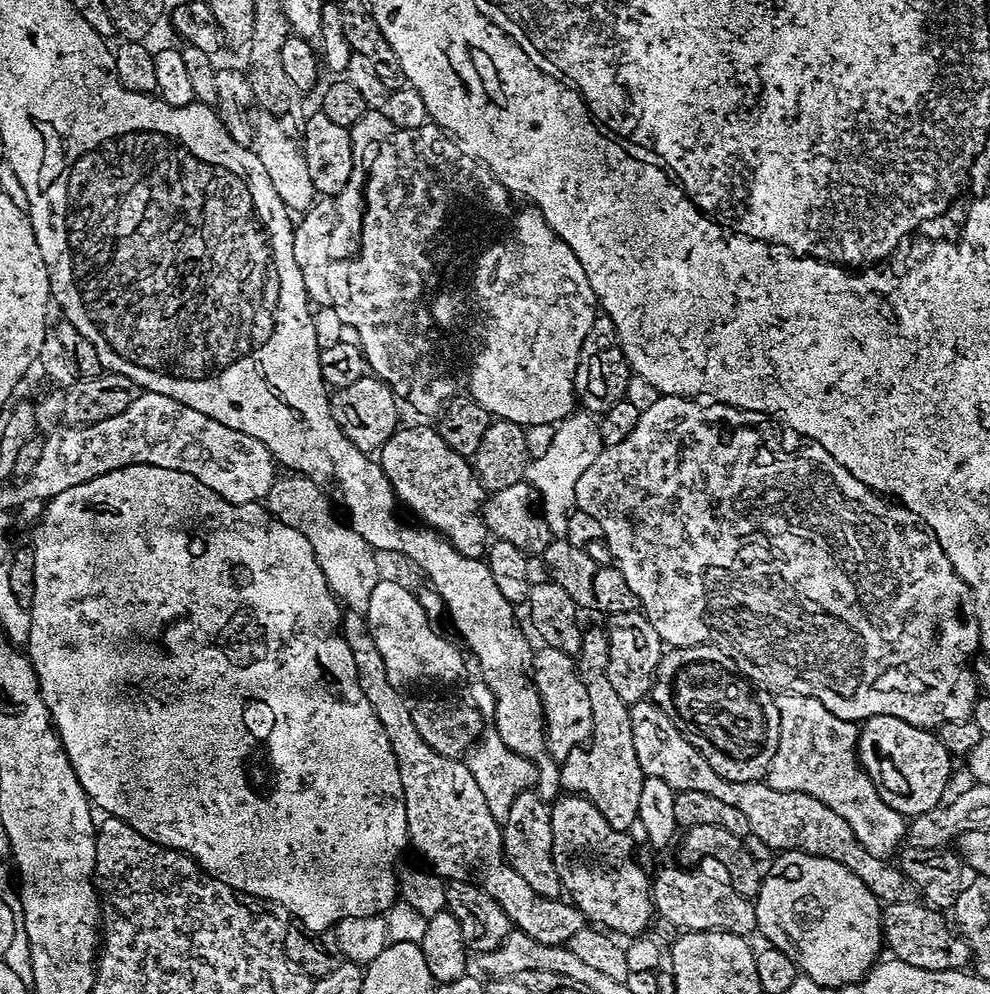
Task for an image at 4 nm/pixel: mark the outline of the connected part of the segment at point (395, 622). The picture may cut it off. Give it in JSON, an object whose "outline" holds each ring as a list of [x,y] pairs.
{"outline":[[[381,578],[370,593],[366,619],[374,646],[378,646],[382,654],[386,675],[396,688],[409,690],[412,687],[424,688],[427,684],[452,684],[463,678],[465,653],[432,629],[427,610],[406,585]]]}

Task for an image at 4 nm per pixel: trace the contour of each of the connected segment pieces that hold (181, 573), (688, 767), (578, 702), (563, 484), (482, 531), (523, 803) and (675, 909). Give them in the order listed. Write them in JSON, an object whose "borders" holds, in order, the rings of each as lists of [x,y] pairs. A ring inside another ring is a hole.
{"borders":[[[[126,466],[114,470],[110,474],[102,474],[90,482],[82,482],[82,486],[70,486],[70,490],[62,490],[53,500],[43,505],[44,513],[32,532],[30,547],[34,554],[34,600],[30,609],[30,638],[26,645],[26,655],[32,662],[36,677],[40,683],[40,693],[52,715],[52,723],[60,735],[62,746],[74,766],[74,774],[78,774],[78,782],[88,796],[89,801],[101,813],[116,816],[122,822],[134,826],[138,834],[150,838],[156,844],[173,848],[192,857],[205,872],[214,878],[226,882],[251,896],[262,900],[273,900],[284,907],[293,921],[301,920],[303,927],[309,932],[323,933],[323,928],[331,929],[342,918],[347,916],[375,916],[384,914],[398,899],[398,876],[392,873],[392,863],[400,856],[400,851],[409,847],[408,827],[406,826],[406,806],[402,798],[402,778],[398,778],[398,762],[394,758],[394,750],[390,750],[390,738],[386,730],[382,730],[382,722],[378,722],[378,714],[370,702],[366,702],[366,694],[362,694],[362,686],[358,686],[358,678],[354,670],[354,657],[350,654],[350,646],[346,646],[344,636],[340,632],[342,608],[331,590],[326,578],[314,558],[314,550],[294,526],[286,526],[278,518],[269,514],[263,503],[228,504],[221,496],[214,494],[198,478],[190,474],[182,474],[182,470],[166,470],[162,466]]],[[[645,698],[631,705],[630,730],[634,730],[634,750],[638,753],[638,766],[642,766],[645,776],[662,778],[662,782],[666,782],[666,786],[670,786],[676,793],[698,790],[702,794],[719,798],[729,806],[735,806],[750,821],[752,836],[760,839],[766,847],[776,848],[780,852],[805,852],[811,856],[830,858],[846,866],[850,874],[862,878],[866,890],[870,890],[870,894],[874,894],[884,904],[913,899],[914,885],[908,881],[906,874],[902,874],[900,867],[883,856],[870,854],[866,846],[856,841],[854,830],[850,830],[849,824],[839,814],[834,814],[826,802],[818,802],[818,798],[810,798],[810,794],[774,790],[766,782],[730,782],[722,778],[722,774],[718,774],[714,766],[702,758],[699,750],[686,742],[674,722],[670,722],[666,713],[657,708],[651,699]]],[[[543,646],[532,653],[530,675],[544,711],[544,751],[551,759],[553,756],[556,762],[562,762],[575,748],[587,745],[592,738],[592,715],[586,686],[582,686],[573,656]]],[[[573,410],[569,416],[556,424],[550,447],[539,458],[529,459],[526,480],[537,494],[542,515],[553,537],[566,537],[568,516],[576,508],[578,478],[586,474],[586,469],[604,449],[597,417],[590,412]]],[[[397,427],[396,433],[378,449],[378,463],[380,469],[386,474],[390,486],[396,491],[396,499],[404,504],[417,516],[421,525],[427,526],[434,532],[451,541],[453,547],[464,556],[480,558],[485,555],[490,543],[488,527],[484,525],[482,505],[486,499],[486,493],[478,478],[474,474],[469,457],[462,454],[454,454],[446,442],[436,433],[435,427],[428,428],[404,428]]],[[[536,791],[520,792],[518,798],[514,798],[514,802],[510,802],[510,810],[502,817],[502,835],[504,838],[504,857],[508,859],[508,865],[518,874],[522,874],[522,879],[536,893],[542,894],[551,900],[557,899],[561,895],[562,885],[560,883],[560,875],[556,869],[556,863],[552,857],[550,808],[547,803],[540,799]]],[[[684,866],[676,868],[660,868],[650,880],[652,890],[652,906],[659,919],[670,922],[677,930],[685,932],[729,932],[735,936],[751,937],[752,931],[757,931],[756,906],[749,897],[738,894],[727,879],[716,876],[703,876],[700,870],[689,870]]]]}

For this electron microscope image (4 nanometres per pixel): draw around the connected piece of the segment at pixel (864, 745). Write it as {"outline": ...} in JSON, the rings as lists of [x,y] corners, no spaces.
{"outline":[[[875,716],[859,725],[856,756],[864,773],[874,782],[882,802],[906,818],[926,814],[926,810],[940,807],[945,799],[954,757],[942,746],[935,731],[902,722],[902,718]]]}

